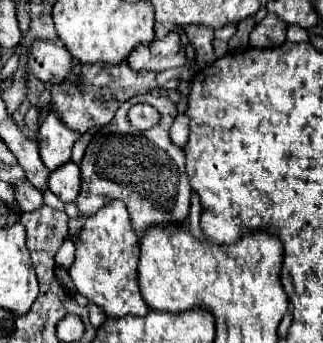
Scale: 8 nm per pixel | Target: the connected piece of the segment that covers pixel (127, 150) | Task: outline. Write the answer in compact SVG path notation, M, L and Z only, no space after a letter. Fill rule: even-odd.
M134 95L120 105L108 127L96 131L80 163L82 187L76 205L84 217L94 215L112 199L122 199L128 207L132 227L138 235L142 235L150 225L186 221L192 187L184 169L184 151L176 147L168 137L168 129L176 115L178 109L166 95ZM136 103L152 105L162 117L160 123L146 131L132 127L128 121L128 111Z

